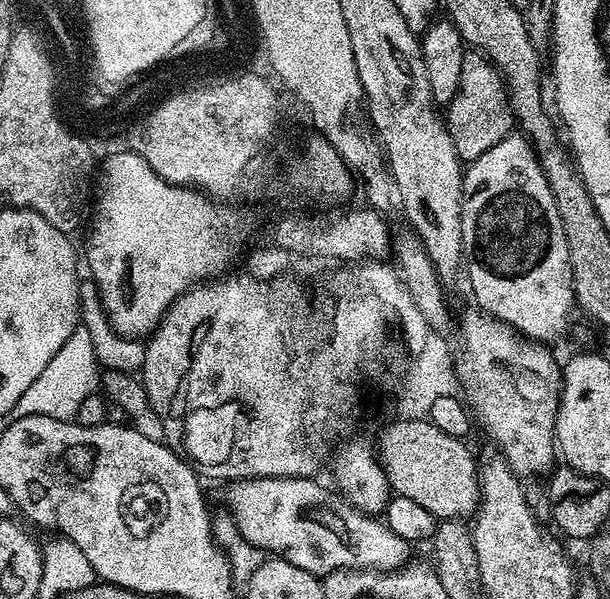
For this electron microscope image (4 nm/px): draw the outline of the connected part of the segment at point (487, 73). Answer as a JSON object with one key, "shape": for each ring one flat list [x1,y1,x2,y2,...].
{"shape":[[467,54,461,66,459,89,445,108,447,133,457,150,460,161,470,162,481,158,485,150,497,146,513,128,513,113,507,102,507,86,503,75,482,54]]}

